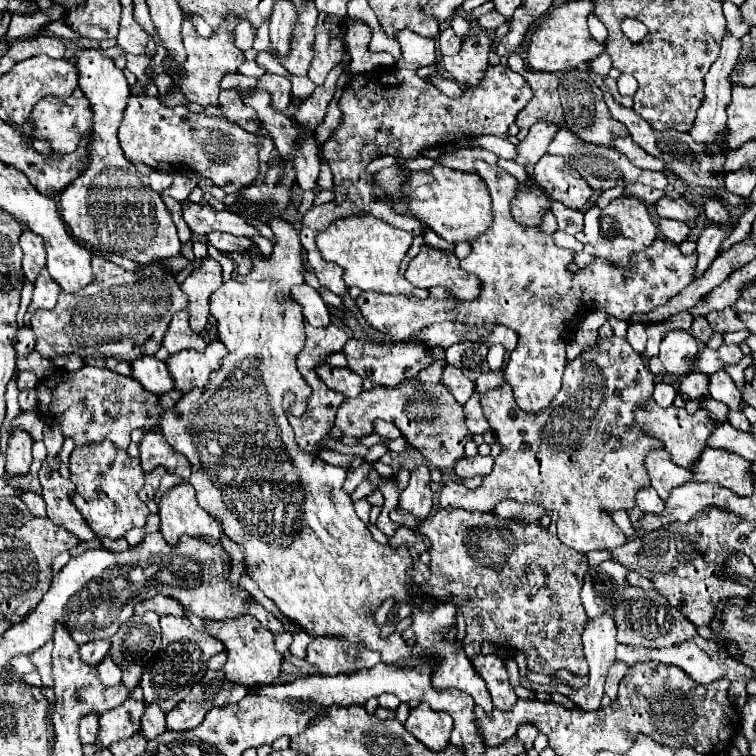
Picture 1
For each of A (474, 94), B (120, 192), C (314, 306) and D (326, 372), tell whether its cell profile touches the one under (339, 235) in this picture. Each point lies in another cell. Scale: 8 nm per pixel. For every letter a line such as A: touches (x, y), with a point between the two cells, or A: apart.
A: touches (347, 217)
B: apart
C: apart
D: apart

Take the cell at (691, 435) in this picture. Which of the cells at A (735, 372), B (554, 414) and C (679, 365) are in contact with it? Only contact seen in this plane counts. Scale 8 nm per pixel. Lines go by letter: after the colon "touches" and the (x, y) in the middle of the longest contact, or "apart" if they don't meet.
A: apart
B: touches (641, 428)
C: apart

